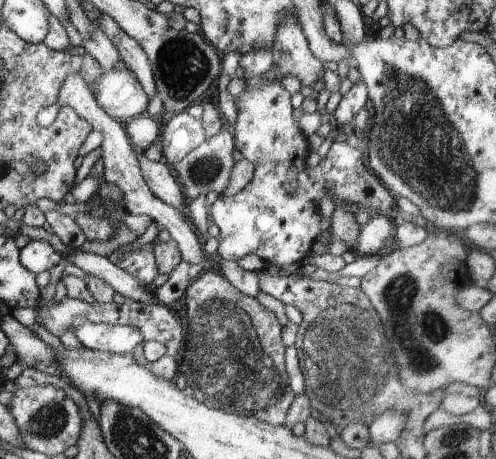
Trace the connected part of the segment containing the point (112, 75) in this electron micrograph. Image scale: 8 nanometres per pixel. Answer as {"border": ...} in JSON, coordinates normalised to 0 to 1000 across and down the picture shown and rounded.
{"border":[[[258,148],[208,157],[185,190],[194,222],[224,253],[250,268],[294,242],[302,218],[270,159]]]}

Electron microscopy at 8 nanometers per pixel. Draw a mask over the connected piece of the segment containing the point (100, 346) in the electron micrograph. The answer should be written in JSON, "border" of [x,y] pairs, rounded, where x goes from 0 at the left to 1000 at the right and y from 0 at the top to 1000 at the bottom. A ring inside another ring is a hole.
{"border":[[[173,697],[149,723],[175,760],[226,771],[262,776],[272,754],[292,745],[282,719],[262,708],[185,706]]]}

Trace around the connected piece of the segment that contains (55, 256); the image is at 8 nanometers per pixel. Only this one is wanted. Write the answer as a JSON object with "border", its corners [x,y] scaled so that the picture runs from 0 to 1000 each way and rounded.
{"border":[[[63,523],[40,542],[40,571],[52,588],[77,597],[109,584],[127,558],[109,545],[97,527]]]}

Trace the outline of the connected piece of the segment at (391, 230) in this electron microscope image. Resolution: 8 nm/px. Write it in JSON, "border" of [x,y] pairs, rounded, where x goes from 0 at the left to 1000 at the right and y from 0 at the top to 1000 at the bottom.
{"border":[[[754,466],[746,473],[744,484],[726,490],[718,551],[724,556],[742,553],[742,558],[776,551],[792,536],[798,499],[788,468]]]}

